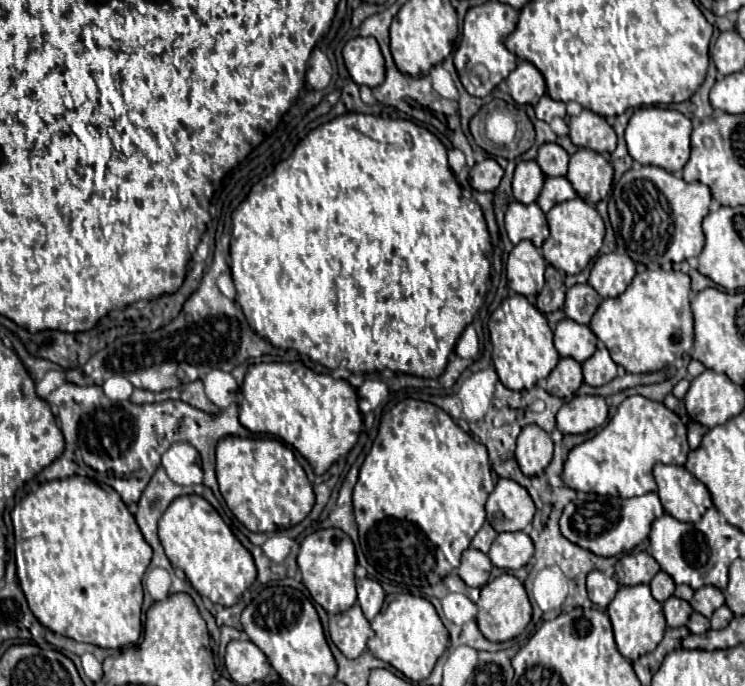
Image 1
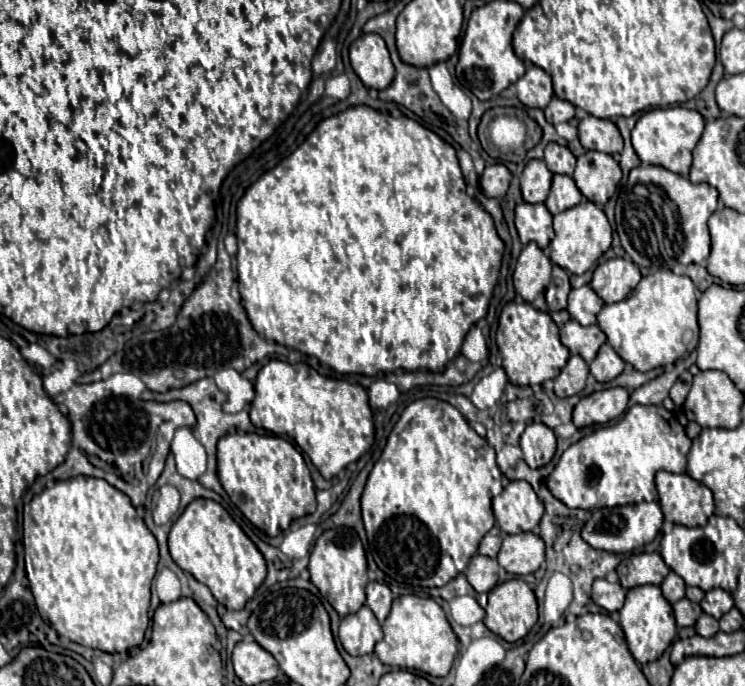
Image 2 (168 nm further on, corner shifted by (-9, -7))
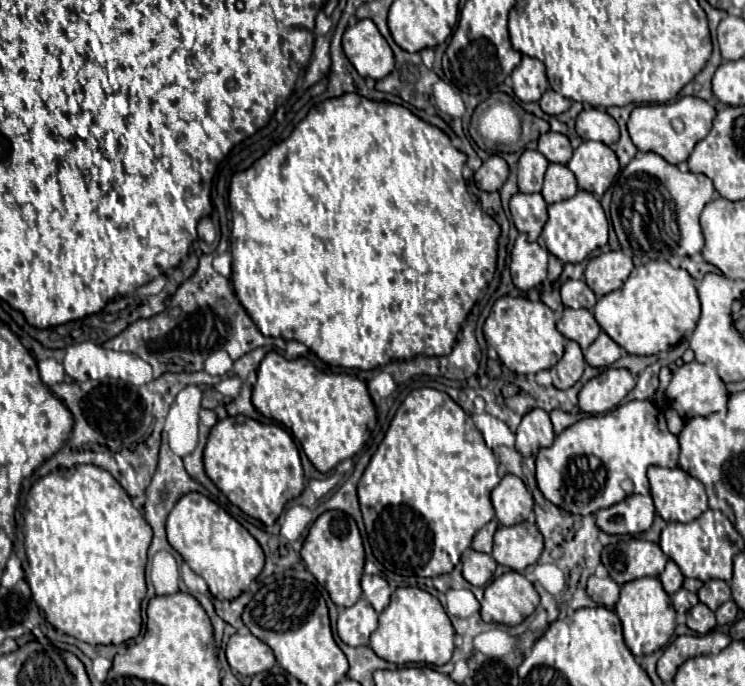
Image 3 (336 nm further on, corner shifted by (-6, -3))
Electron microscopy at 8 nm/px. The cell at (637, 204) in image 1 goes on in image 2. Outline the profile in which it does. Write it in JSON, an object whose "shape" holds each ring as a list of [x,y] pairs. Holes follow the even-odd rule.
{"shape":[[[638,166],[630,172],[626,186],[622,186],[616,202],[616,232],[622,248],[640,268],[672,268],[678,264],[700,264],[710,254],[708,218],[718,207],[718,192],[708,184],[692,184],[690,180],[668,172],[662,166]]]}

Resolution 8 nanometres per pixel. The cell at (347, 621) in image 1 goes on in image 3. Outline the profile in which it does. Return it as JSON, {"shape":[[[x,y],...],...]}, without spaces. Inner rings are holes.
{"shape":[[[359,598],[353,606],[341,610],[337,620],[337,634],[349,646],[369,644],[369,636],[375,628],[377,612],[365,598]]]}

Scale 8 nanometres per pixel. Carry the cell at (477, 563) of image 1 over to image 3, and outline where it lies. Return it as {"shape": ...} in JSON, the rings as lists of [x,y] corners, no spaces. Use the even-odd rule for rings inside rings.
{"shape":[[[467,548],[461,554],[461,562],[463,562],[463,578],[473,586],[487,586],[497,568],[493,556],[475,552],[473,548]]]}

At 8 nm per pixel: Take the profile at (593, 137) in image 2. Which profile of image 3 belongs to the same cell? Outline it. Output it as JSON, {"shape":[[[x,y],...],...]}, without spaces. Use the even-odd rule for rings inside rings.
{"shape":[[[587,108],[577,116],[577,134],[583,140],[597,140],[611,146],[613,142],[617,142],[619,128],[615,118],[611,118],[605,110]]]}

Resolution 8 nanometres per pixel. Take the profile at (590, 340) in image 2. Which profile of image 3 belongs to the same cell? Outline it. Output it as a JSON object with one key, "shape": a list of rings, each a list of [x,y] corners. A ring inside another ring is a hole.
{"shape":[[[565,308],[561,320],[557,322],[557,330],[569,338],[575,340],[583,350],[599,336],[601,326],[597,324],[597,320],[593,318],[593,314],[585,308],[581,310],[573,310],[573,308]]]}

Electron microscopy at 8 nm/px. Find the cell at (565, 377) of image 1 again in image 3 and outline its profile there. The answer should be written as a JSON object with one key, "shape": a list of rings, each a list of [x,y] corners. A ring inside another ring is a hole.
{"shape":[[[567,340],[563,358],[551,368],[553,386],[559,388],[559,390],[571,388],[581,378],[583,368],[585,368],[585,358],[583,358],[579,344],[573,342],[573,340]]]}

